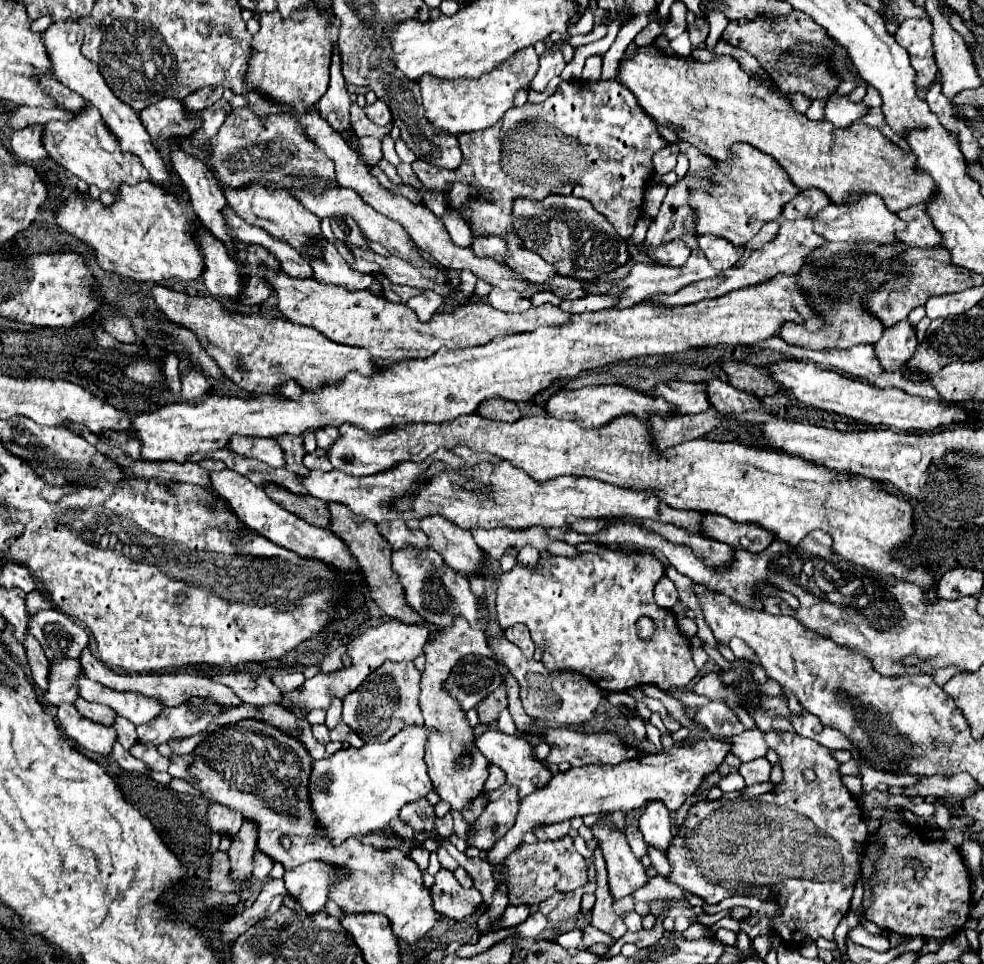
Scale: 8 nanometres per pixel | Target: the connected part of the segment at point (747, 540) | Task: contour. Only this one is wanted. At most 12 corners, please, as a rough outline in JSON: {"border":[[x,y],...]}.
{"border":[[703,513],[701,533],[735,549],[763,551],[773,535],[759,525]]}

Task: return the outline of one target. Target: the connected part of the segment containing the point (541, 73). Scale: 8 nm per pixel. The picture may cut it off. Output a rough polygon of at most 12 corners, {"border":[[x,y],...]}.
{"border":[[561,51],[543,53],[531,89],[545,91],[561,75],[565,61]]}

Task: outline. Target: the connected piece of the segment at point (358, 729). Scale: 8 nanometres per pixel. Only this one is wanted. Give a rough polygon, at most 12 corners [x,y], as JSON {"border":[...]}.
{"border":[[375,669],[343,699],[343,721],[363,741],[423,725],[421,671]]}

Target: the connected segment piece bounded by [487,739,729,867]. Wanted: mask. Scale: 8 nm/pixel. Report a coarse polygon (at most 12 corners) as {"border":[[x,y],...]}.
{"border":[[687,741],[617,765],[555,775],[521,799],[493,845],[493,867],[541,825],[631,811],[669,811],[729,753]]}

